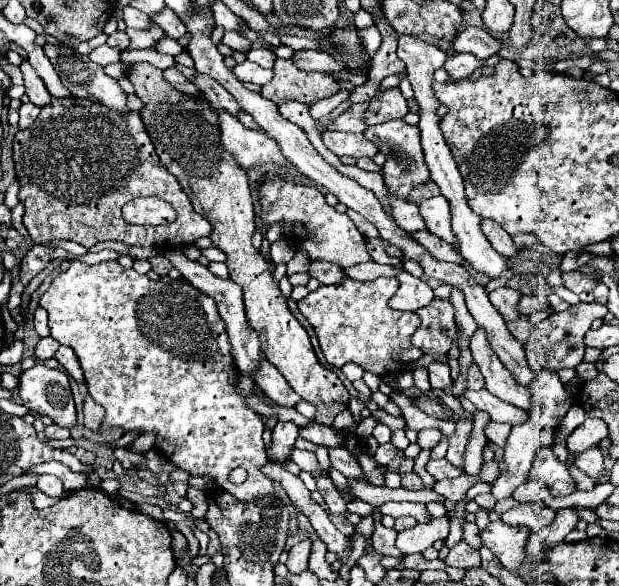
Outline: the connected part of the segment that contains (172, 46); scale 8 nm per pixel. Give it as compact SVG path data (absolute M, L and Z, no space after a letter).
M166 38L166 40L162 40L162 42L158 42L158 44L156 44L156 50L158 50L158 52L162 52L162 54L172 54L172 56L176 56L176 54L180 54L184 48L182 48L176 40Z

